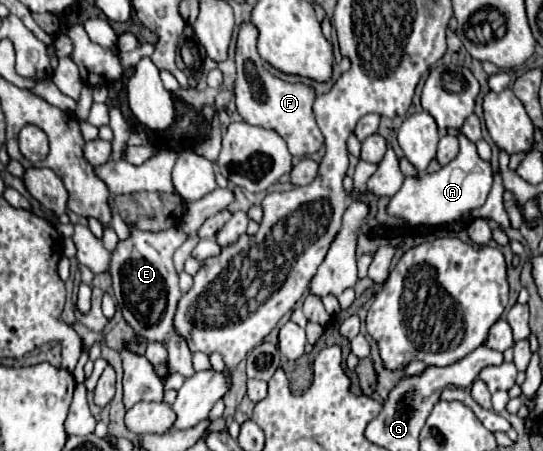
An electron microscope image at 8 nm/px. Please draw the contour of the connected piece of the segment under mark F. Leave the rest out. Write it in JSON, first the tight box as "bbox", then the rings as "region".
{"bbox":[235,23,323,157],"region":[[[243,23],[239,37],[237,37],[237,81],[235,81],[235,105],[237,113],[243,117],[243,121],[259,127],[271,127],[279,131],[279,135],[285,139],[289,153],[293,157],[309,157],[323,145],[323,133],[315,123],[313,115],[313,101],[315,101],[315,89],[305,83],[289,83],[283,81],[271,71],[265,69],[263,59],[257,53],[257,35],[255,27],[251,23]]]}

